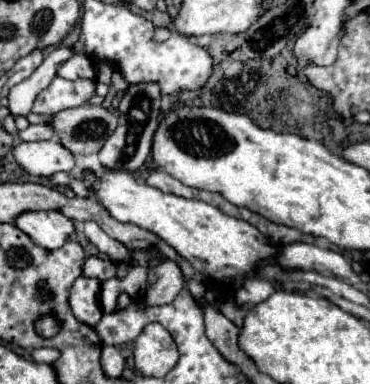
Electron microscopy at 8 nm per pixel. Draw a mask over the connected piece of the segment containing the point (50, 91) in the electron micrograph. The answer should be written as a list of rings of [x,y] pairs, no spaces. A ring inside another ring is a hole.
[[[53,78],[53,82],[37,96],[33,104],[33,112],[41,116],[55,116],[61,110],[83,106],[87,98],[91,98],[95,92],[93,80],[63,80]]]

